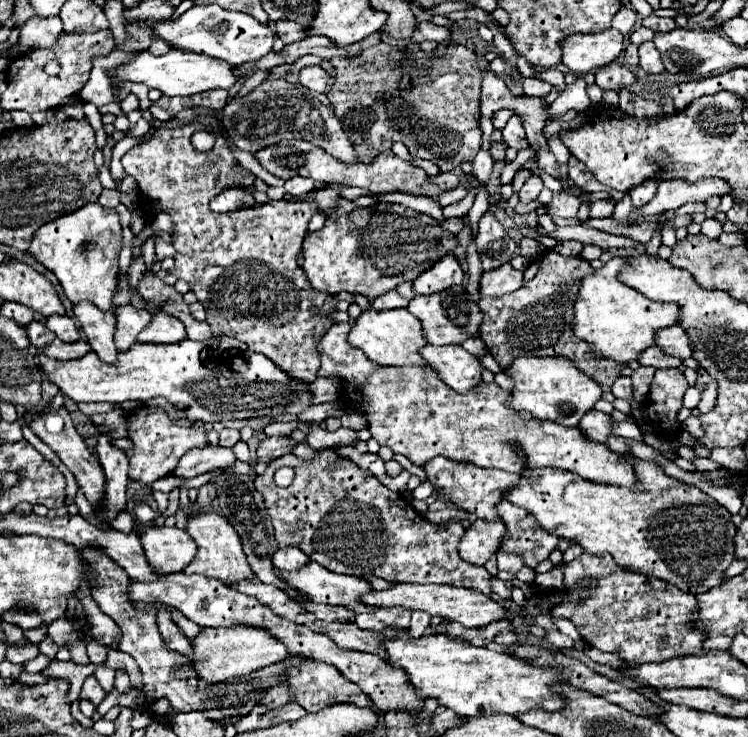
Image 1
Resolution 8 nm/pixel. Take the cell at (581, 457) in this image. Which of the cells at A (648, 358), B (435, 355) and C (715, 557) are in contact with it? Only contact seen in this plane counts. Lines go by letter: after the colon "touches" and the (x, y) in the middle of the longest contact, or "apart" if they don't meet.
A: apart
B: touches (447, 384)
C: touches (587, 478)

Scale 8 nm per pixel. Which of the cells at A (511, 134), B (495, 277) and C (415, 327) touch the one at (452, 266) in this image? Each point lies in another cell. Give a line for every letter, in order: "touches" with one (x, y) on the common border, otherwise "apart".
A: apart
B: apart
C: apart

